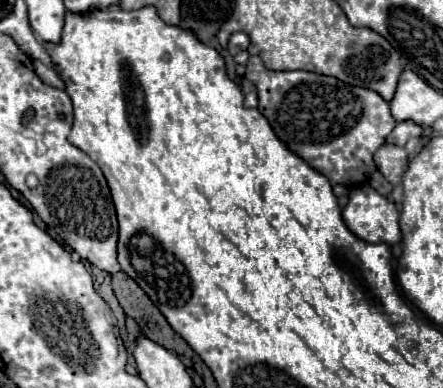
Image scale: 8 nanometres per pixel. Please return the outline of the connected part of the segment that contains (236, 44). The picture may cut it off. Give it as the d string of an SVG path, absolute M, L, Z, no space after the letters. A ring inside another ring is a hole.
M233 33L229 37L229 53L231 55L237 55L239 51L243 51L247 47L249 47L249 37L245 33Z

